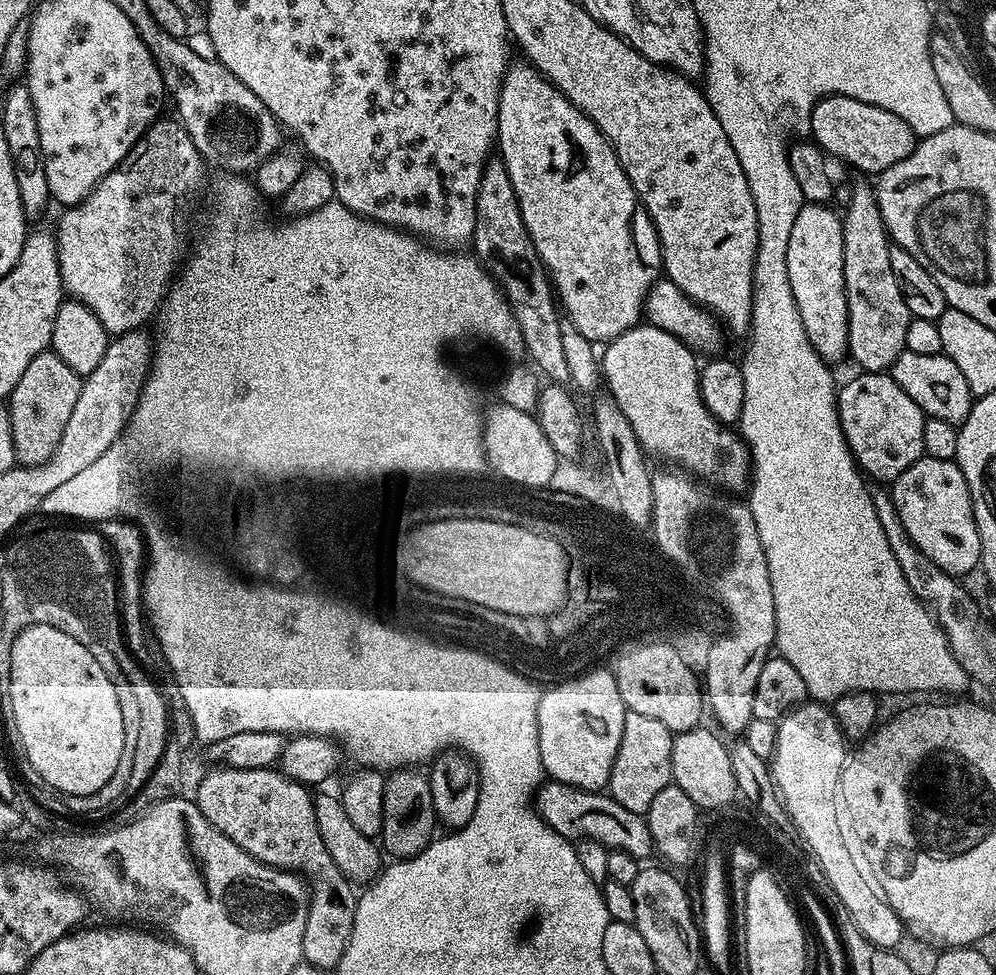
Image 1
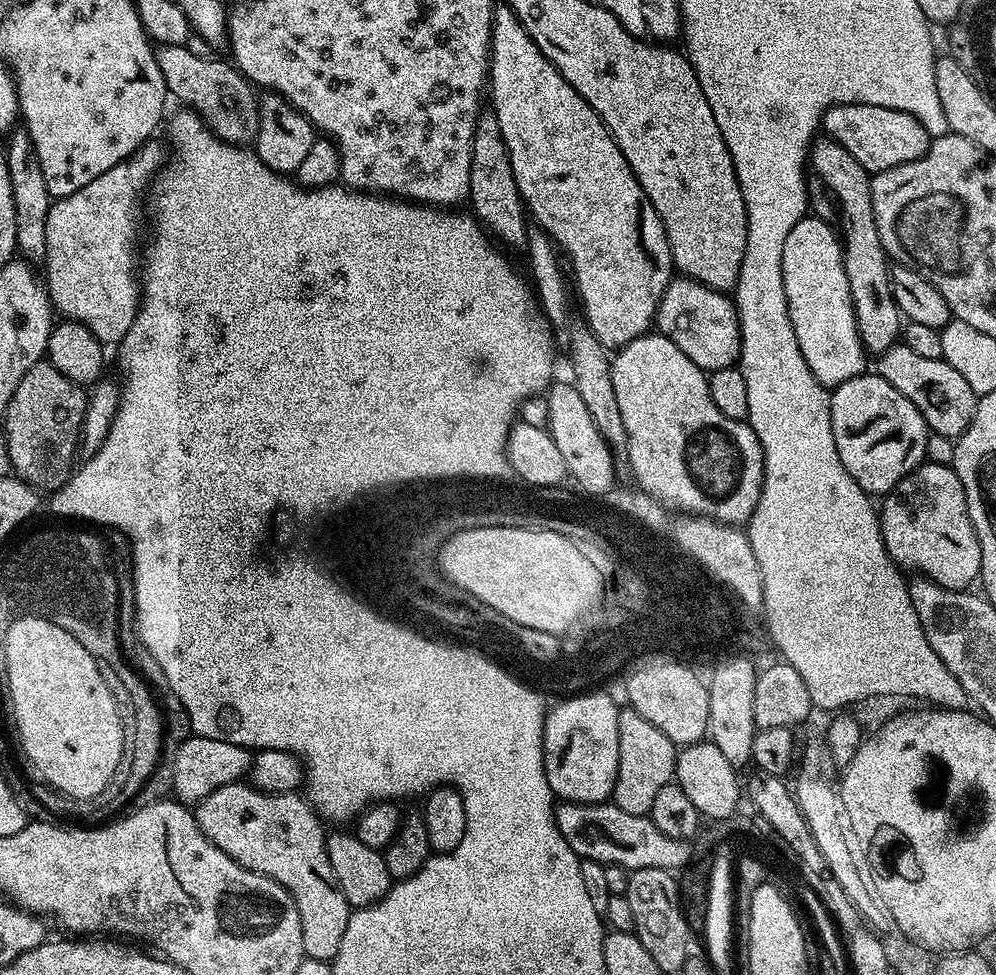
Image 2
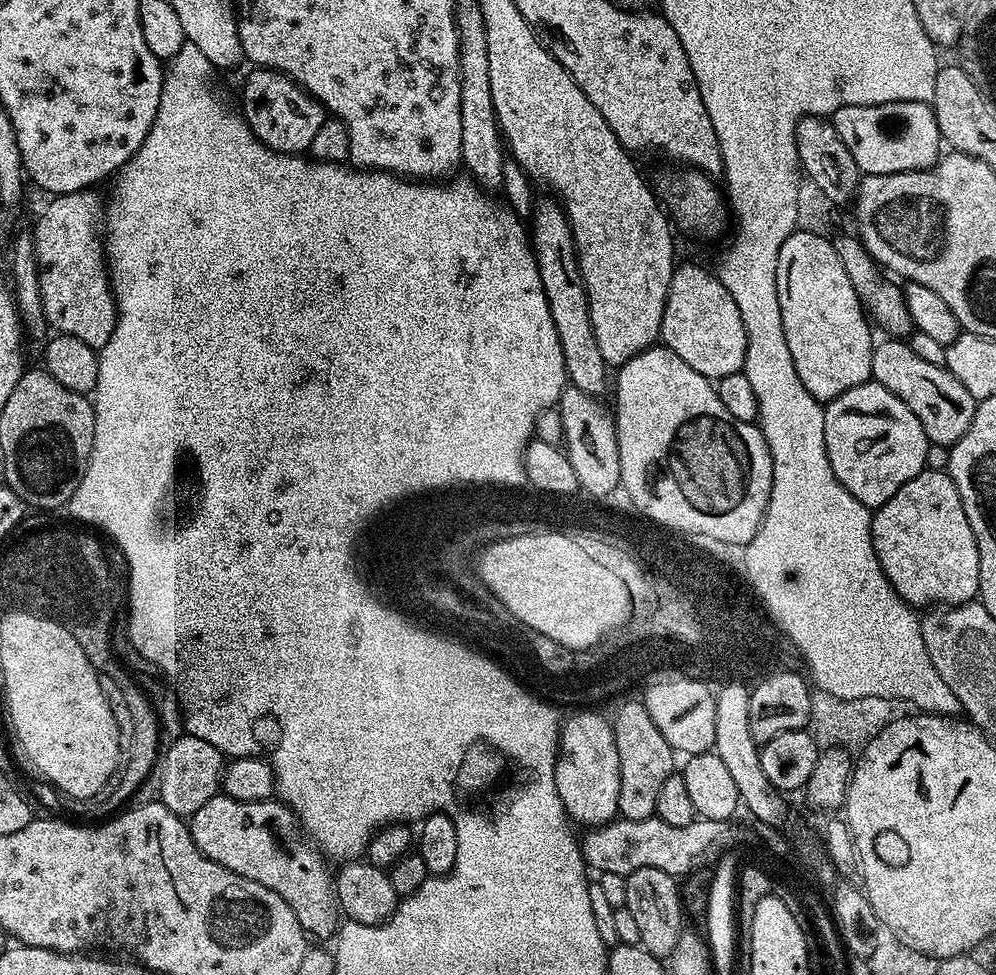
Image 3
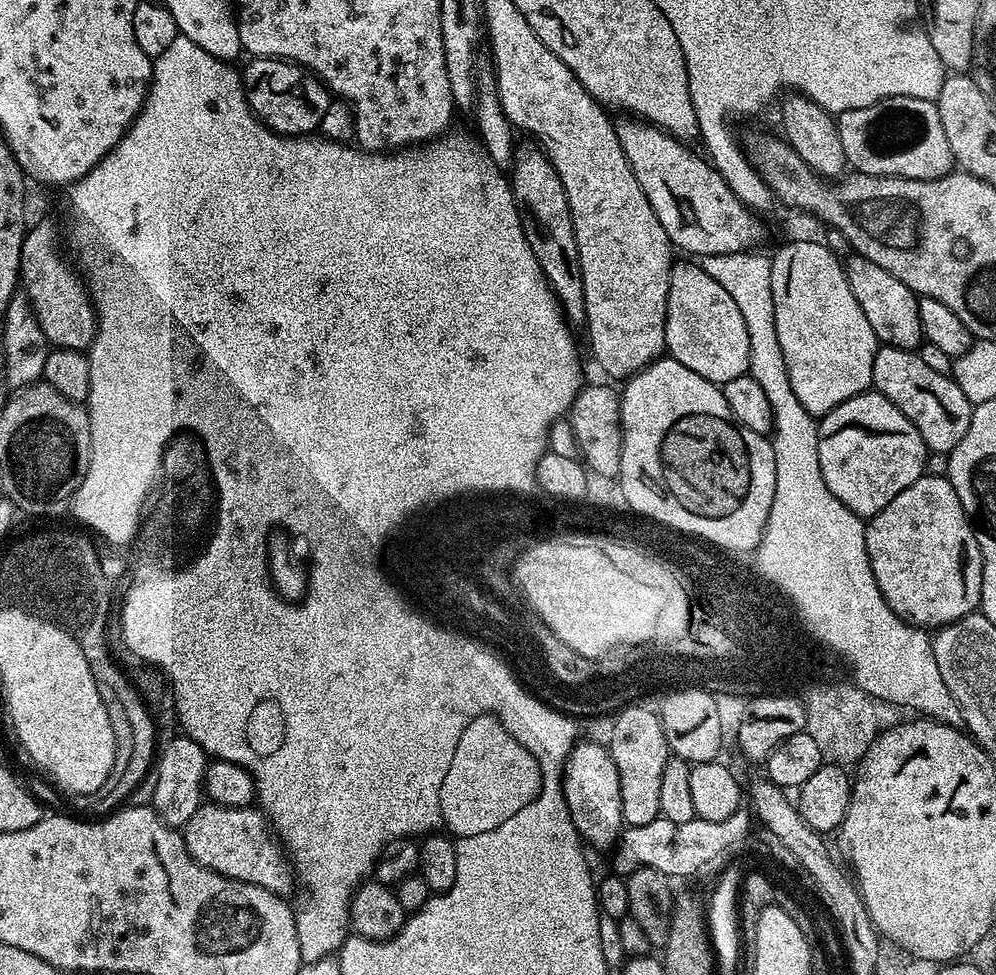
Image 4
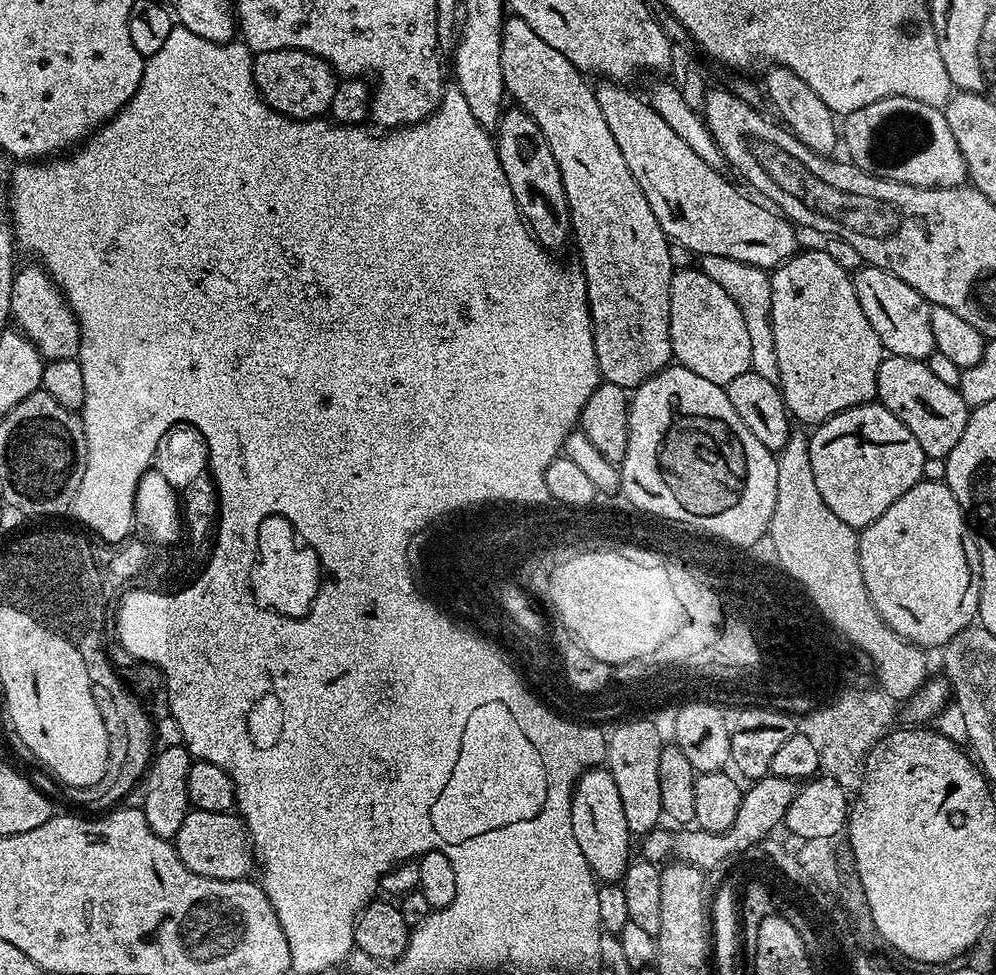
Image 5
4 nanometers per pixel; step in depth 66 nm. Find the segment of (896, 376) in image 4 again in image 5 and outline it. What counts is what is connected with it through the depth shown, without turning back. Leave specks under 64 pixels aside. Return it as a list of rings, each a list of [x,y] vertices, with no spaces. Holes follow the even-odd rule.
[[[885,355],[878,366],[876,395],[879,403],[884,404],[886,410],[890,410],[890,414],[894,414],[894,418],[898,418],[898,422],[902,422],[902,426],[906,426],[906,430],[914,434],[914,438],[918,438],[918,446],[922,446],[927,459],[944,460],[950,454],[950,450],[958,446],[958,438],[962,438],[962,430],[966,430],[969,404],[964,401],[959,387],[946,386],[946,382],[941,382],[938,374],[934,374],[934,370],[930,370],[930,366],[925,361]]]

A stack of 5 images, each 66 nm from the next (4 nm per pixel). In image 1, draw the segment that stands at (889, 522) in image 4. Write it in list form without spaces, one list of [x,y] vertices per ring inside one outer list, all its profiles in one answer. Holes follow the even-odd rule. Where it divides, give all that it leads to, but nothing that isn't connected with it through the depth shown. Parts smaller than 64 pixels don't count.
[[[923,455],[919,460],[905,470],[897,480],[891,481],[890,491],[892,501],[898,510],[898,518],[902,518],[902,526],[906,534],[918,546],[930,562],[934,562],[943,572],[949,576],[964,578],[964,575],[980,564],[980,535],[974,518],[974,506],[970,498],[970,490],[966,486],[966,478],[962,474],[959,464],[955,460],[943,460],[942,458],[930,458]]]

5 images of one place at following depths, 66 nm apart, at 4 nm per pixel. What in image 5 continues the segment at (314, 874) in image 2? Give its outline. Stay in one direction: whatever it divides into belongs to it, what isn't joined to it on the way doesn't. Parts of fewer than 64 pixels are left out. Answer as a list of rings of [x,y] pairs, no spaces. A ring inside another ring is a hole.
[[[190,810],[186,814],[186,818],[182,818],[182,826],[178,826],[178,834],[174,837],[174,843],[176,846],[176,853],[178,858],[182,858],[182,862],[186,866],[186,870],[190,870],[194,874],[202,874],[206,878],[218,878],[219,880],[242,880],[249,875],[248,871],[253,871],[254,868],[254,856],[250,851],[250,841],[248,839],[248,833],[244,827],[243,820],[239,815],[232,812],[211,812],[210,810]]]

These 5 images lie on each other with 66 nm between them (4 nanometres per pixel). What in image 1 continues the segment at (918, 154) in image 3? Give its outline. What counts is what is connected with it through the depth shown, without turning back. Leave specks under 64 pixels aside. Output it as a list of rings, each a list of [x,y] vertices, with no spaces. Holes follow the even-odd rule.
[[[827,96],[816,103],[810,121],[810,136],[829,157],[837,156],[853,164],[860,174],[885,172],[909,156],[918,143],[916,133],[898,118],[898,114],[890,114],[890,110],[882,110],[882,106],[858,102],[849,96]]]

